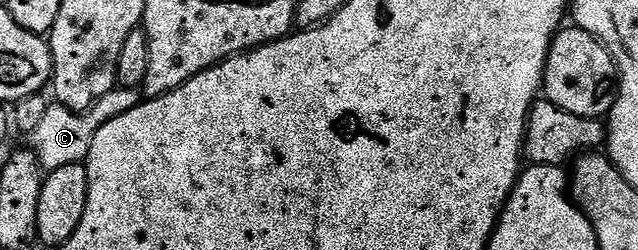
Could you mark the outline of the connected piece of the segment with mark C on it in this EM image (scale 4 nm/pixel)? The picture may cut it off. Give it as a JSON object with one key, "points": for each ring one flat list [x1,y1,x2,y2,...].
{"points":[[116,86,101,101,97,101,88,111,70,111,65,104,55,101,45,109,45,117,37,125,35,131,30,132,30,146,39,159,39,165,44,172,61,169,61,165,83,163,89,153,89,145,93,145,93,137,97,137,97,129,101,125,109,125,113,117,121,117,121,113,129,113,139,103,144,102,145,96,138,87]]}

